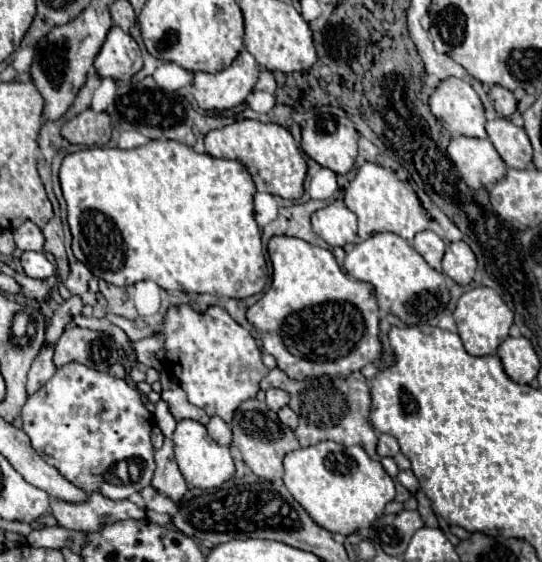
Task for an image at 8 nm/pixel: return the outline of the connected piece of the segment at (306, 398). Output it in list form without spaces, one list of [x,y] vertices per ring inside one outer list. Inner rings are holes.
[[[271,369],[269,375],[261,381],[261,389],[267,391],[269,387],[283,389],[289,393],[289,407],[299,415],[299,427],[295,429],[295,437],[301,447],[315,445],[319,441],[335,441],[341,445],[361,445],[369,457],[375,457],[377,447],[377,433],[369,425],[369,409],[371,409],[371,393],[367,379],[353,371],[345,379],[339,377],[305,377],[305,379],[291,379],[281,369]]]

